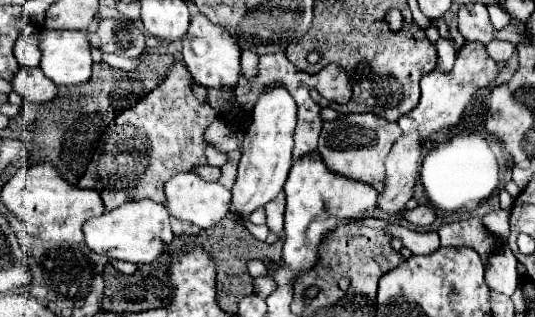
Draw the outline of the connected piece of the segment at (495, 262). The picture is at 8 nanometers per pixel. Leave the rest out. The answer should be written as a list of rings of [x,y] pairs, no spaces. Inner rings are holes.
[[[506,239],[502,241],[504,241],[502,251],[490,257],[490,267],[486,269],[486,285],[496,293],[504,293],[512,297],[518,287],[518,273],[516,273],[518,261],[512,255],[510,247],[506,245]]]

